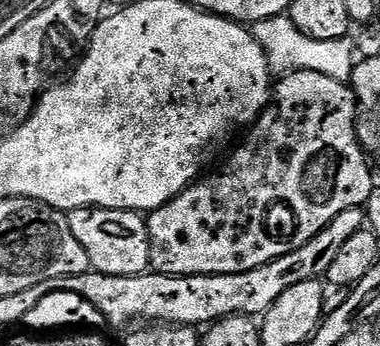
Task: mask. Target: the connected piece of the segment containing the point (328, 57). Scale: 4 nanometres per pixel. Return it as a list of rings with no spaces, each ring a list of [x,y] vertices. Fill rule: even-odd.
[[[287,16],[267,18],[255,23],[254,33],[266,52],[268,69],[273,75],[283,76],[292,74],[295,70],[305,70],[306,72],[322,72],[322,76],[330,76],[339,82],[351,83],[352,74],[358,63],[356,46],[352,43],[351,37],[338,40],[314,40],[306,36],[306,32],[299,30]]]

